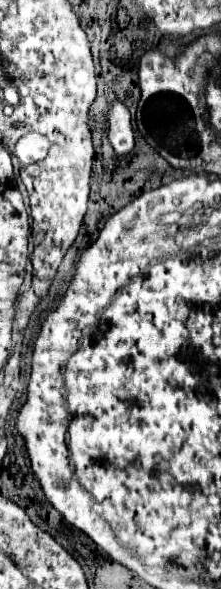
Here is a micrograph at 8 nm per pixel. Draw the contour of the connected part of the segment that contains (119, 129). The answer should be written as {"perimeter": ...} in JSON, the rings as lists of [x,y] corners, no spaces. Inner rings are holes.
{"perimeter":[[[113,101],[107,111],[107,137],[117,155],[127,155],[135,145],[135,135],[131,127],[129,109],[121,101]]]}

